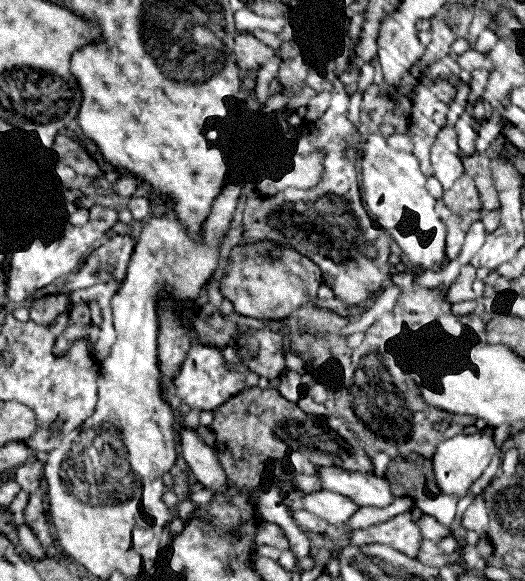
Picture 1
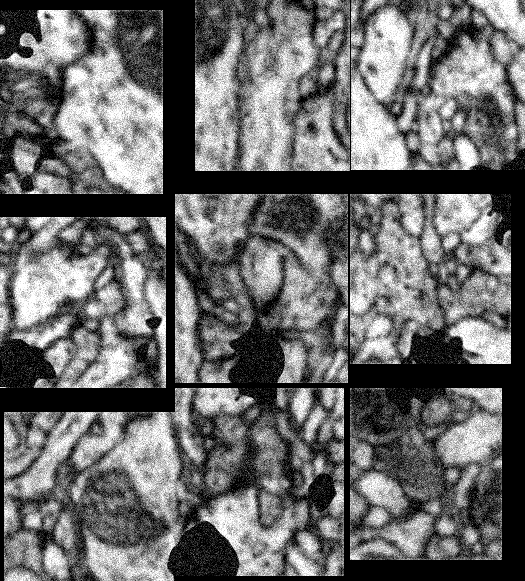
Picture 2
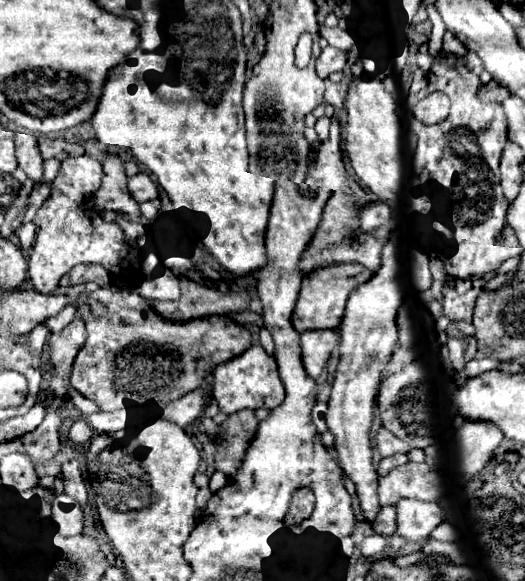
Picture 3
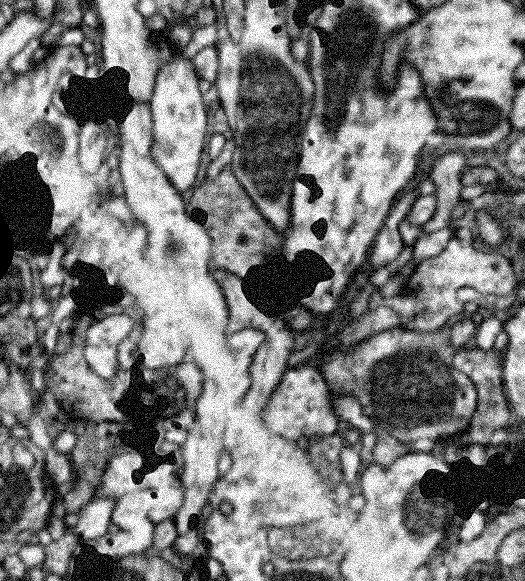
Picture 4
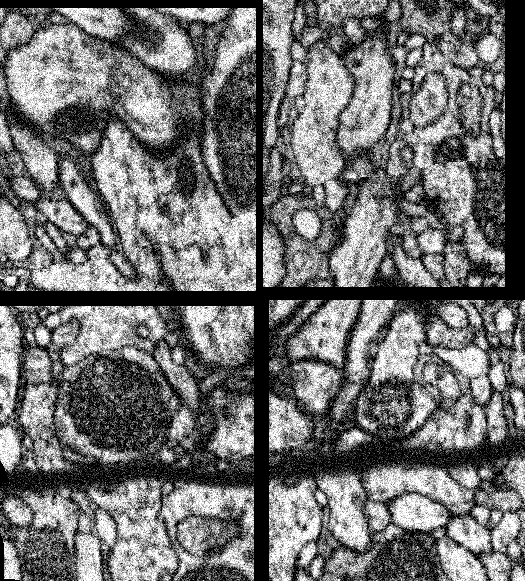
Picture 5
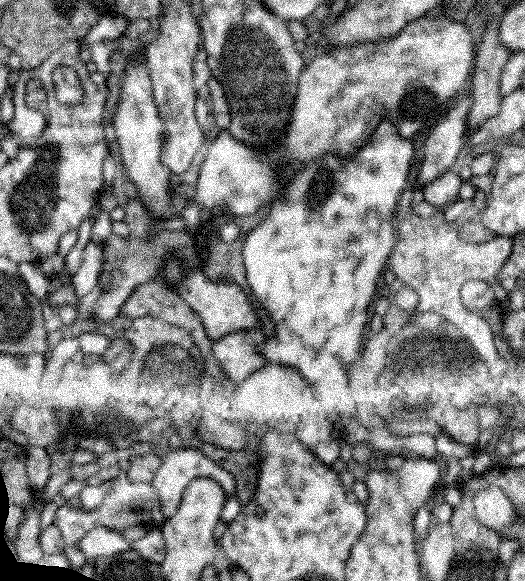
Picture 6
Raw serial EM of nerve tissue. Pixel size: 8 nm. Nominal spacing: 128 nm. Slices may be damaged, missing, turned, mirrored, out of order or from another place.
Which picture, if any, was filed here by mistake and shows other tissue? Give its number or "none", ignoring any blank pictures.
none

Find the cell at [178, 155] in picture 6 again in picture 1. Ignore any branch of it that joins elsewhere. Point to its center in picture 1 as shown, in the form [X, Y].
[396, 191]

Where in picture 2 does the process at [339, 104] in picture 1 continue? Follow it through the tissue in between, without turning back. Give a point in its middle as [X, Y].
[302, 200]

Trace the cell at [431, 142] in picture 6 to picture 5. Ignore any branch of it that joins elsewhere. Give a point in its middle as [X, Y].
[85, 201]

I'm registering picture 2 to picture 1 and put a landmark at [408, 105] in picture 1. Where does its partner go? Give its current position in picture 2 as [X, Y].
[391, 70]

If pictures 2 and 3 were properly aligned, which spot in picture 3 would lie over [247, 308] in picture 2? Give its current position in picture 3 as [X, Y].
[265, 299]

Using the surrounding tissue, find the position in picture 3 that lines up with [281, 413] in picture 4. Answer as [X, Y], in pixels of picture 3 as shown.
[275, 391]

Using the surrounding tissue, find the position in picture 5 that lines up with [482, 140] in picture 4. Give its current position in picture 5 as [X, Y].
[18, 145]

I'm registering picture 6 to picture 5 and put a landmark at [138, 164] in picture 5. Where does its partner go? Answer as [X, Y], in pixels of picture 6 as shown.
[372, 141]

